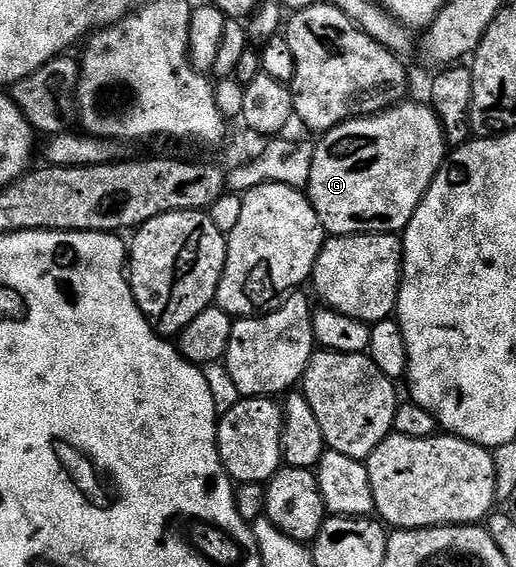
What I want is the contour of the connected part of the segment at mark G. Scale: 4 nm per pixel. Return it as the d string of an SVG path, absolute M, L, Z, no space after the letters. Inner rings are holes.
M403 102L380 114L367 114L364 118L351 117L344 117L320 137L323 139L315 142L312 170L305 189L311 199L311 207L319 215L320 227L331 236L402 232L407 229L407 221L419 207L420 200L431 187L431 181L443 167L443 160L449 153L443 126L430 105L423 103L422 106L419 102Z

